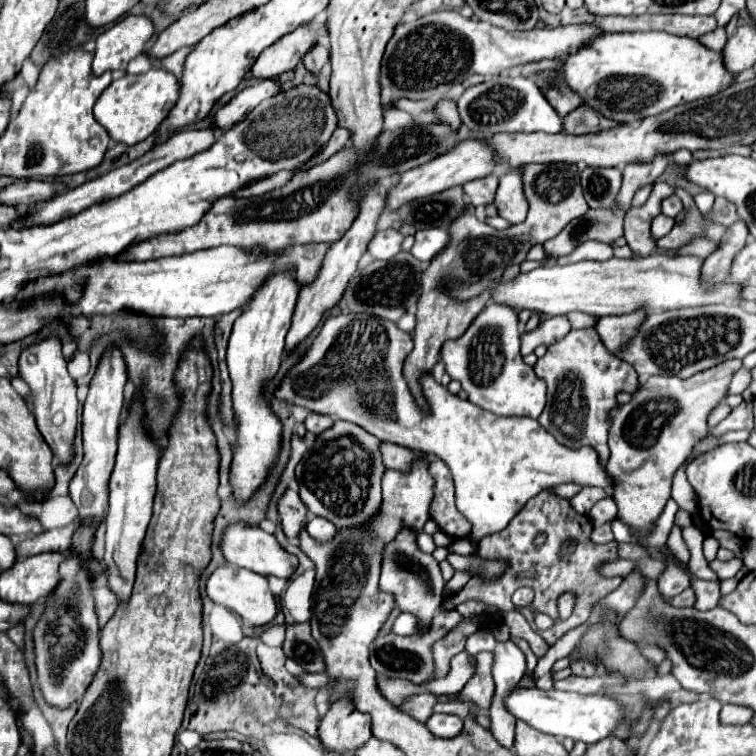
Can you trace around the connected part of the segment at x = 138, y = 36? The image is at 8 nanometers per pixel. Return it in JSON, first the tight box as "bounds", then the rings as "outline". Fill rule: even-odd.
{"bounds":[93,16,155,76],"outline":[[[127,16],[97,38],[93,72],[99,76],[107,70],[125,70],[127,62],[143,52],[145,42],[155,28],[147,16]]]}

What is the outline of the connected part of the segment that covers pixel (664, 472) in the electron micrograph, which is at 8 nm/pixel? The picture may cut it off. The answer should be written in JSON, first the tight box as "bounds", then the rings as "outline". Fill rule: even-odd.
{"bounds":[607,360,741,534],"outline":[[[725,360],[685,380],[679,376],[651,376],[627,404],[619,404],[609,414],[611,456],[607,472],[615,482],[613,500],[619,508],[619,520],[635,532],[643,534],[653,528],[651,524],[671,498],[671,482],[677,468],[691,456],[695,444],[707,436],[707,418],[725,400],[731,378],[741,366],[741,360]]]}

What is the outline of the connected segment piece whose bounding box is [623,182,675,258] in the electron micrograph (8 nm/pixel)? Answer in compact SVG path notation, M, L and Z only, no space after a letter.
M655 182L649 200L639 208L629 208L625 216L625 240L633 250L633 256L643 258L655 250L655 242L651 238L651 220L661 214L661 202L671 196L675 190L665 182Z

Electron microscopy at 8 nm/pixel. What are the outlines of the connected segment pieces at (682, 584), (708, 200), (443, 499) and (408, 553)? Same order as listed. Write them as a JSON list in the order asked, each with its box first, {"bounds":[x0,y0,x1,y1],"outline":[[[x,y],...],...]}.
[{"bounds":[657,562,689,598],"outline":[[[667,562],[667,568],[661,574],[657,584],[659,584],[659,592],[665,598],[673,598],[673,596],[681,594],[689,586],[689,574],[683,572],[681,568],[677,568],[673,562]]]},{"bounds":[695,192,715,212],"outline":[[[699,192],[699,194],[695,194],[695,202],[697,202],[697,206],[699,206],[701,212],[709,212],[713,200],[715,200],[715,196],[711,192]]]},{"bounds":[429,460,471,538],"outline":[[[435,460],[429,466],[435,478],[435,498],[431,504],[431,518],[451,538],[465,538],[471,524],[455,508],[455,488],[451,472],[443,460]]]},{"bounds":[379,530,445,624],"outline":[[[401,530],[399,536],[395,538],[393,544],[389,544],[383,552],[383,570],[381,570],[381,580],[379,580],[379,588],[383,592],[389,592],[395,596],[395,602],[397,606],[403,610],[403,612],[411,612],[415,616],[421,618],[421,622],[429,624],[433,614],[439,610],[441,606],[441,592],[443,592],[443,586],[445,586],[445,580],[441,576],[441,570],[439,570],[439,562],[421,552],[417,548],[417,542],[415,542],[415,532],[411,530]]]}]

